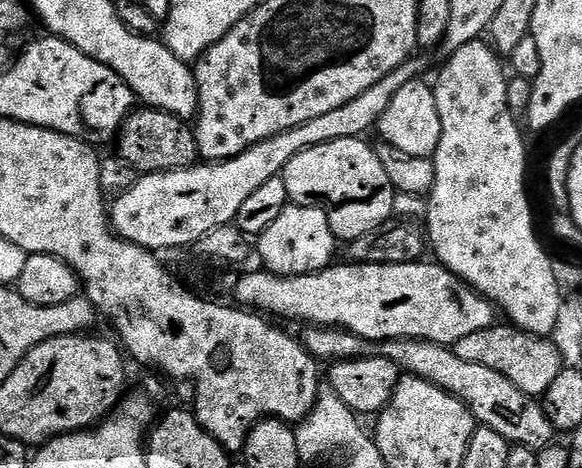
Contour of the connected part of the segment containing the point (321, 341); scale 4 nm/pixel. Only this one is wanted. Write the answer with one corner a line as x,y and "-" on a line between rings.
308,325
301,341
305,349
320,363
330,364
344,362
355,358
378,357
393,360
404,375
417,378
420,382
428,382
445,393
466,404
476,423
493,428
493,432
501,432
505,440
517,446
527,446
538,452
541,448
552,445
556,441
557,432
545,416
542,401
538,397
521,392
501,372
493,372
493,368
485,368
482,364
468,364
457,356
450,346
442,346
436,342
426,342
416,338
398,338
392,342
376,343
365,340
348,330
340,330
334,326

